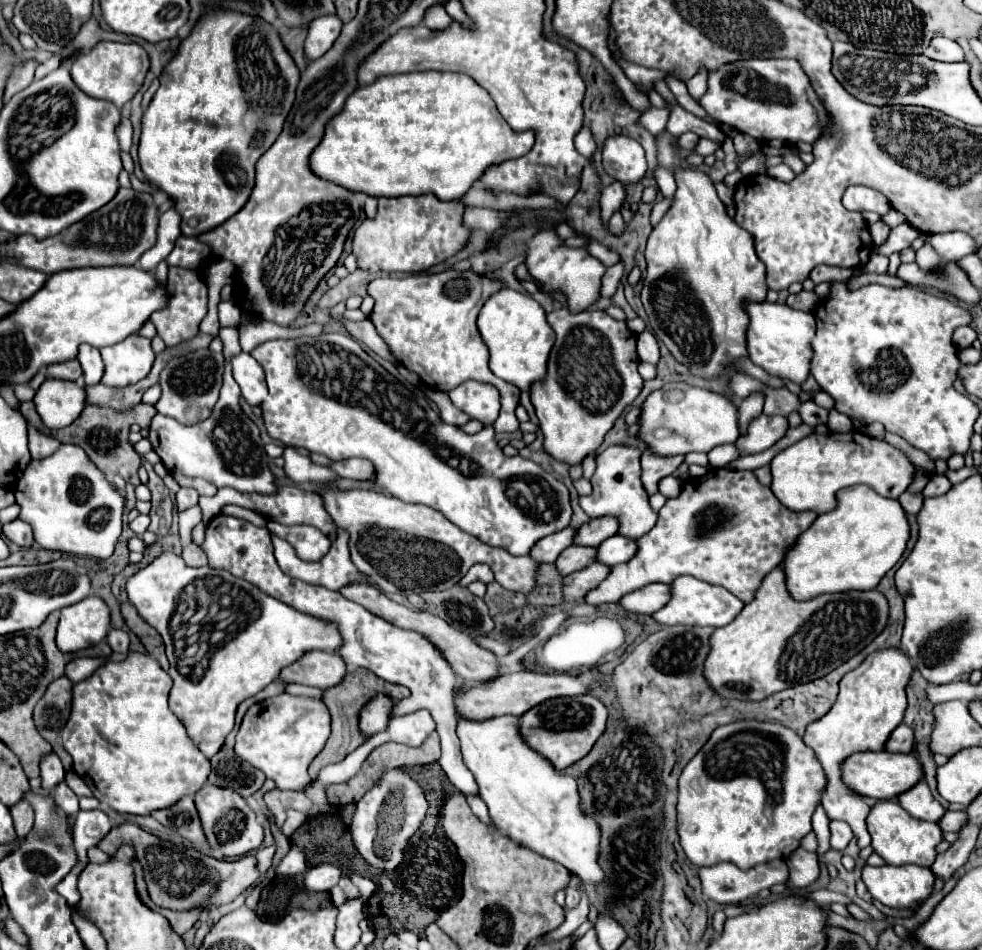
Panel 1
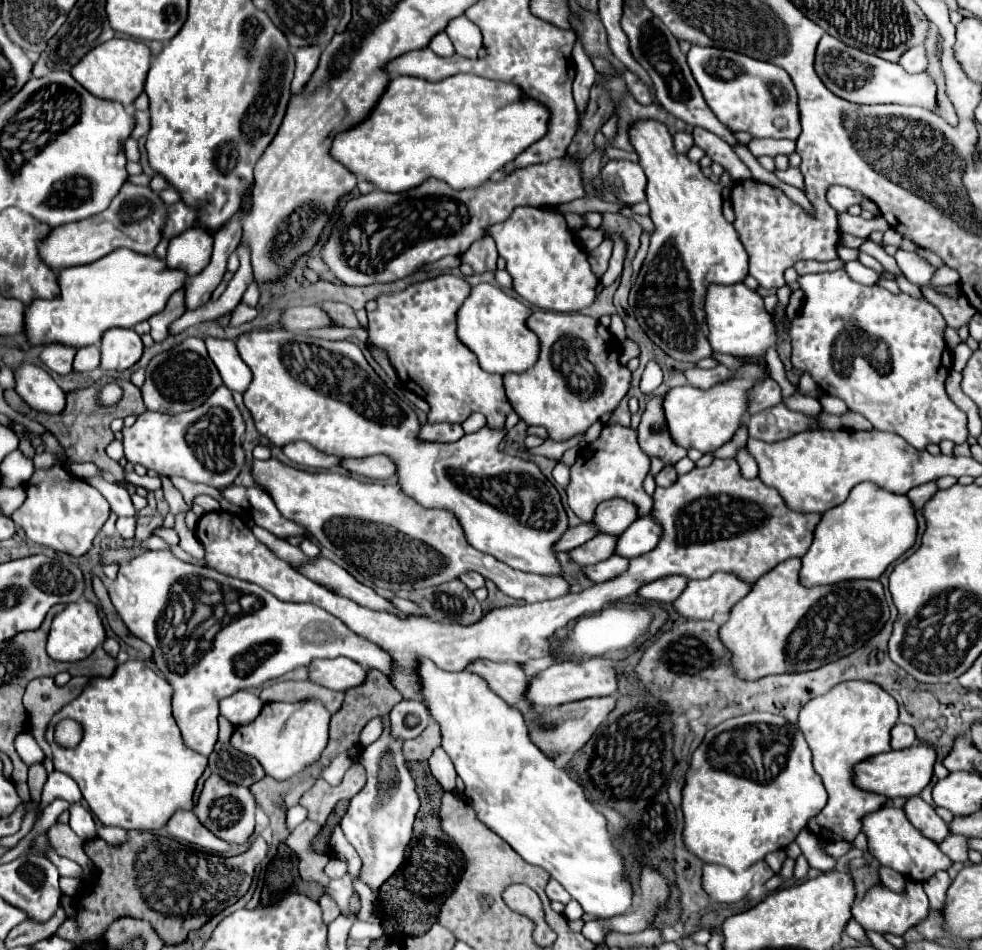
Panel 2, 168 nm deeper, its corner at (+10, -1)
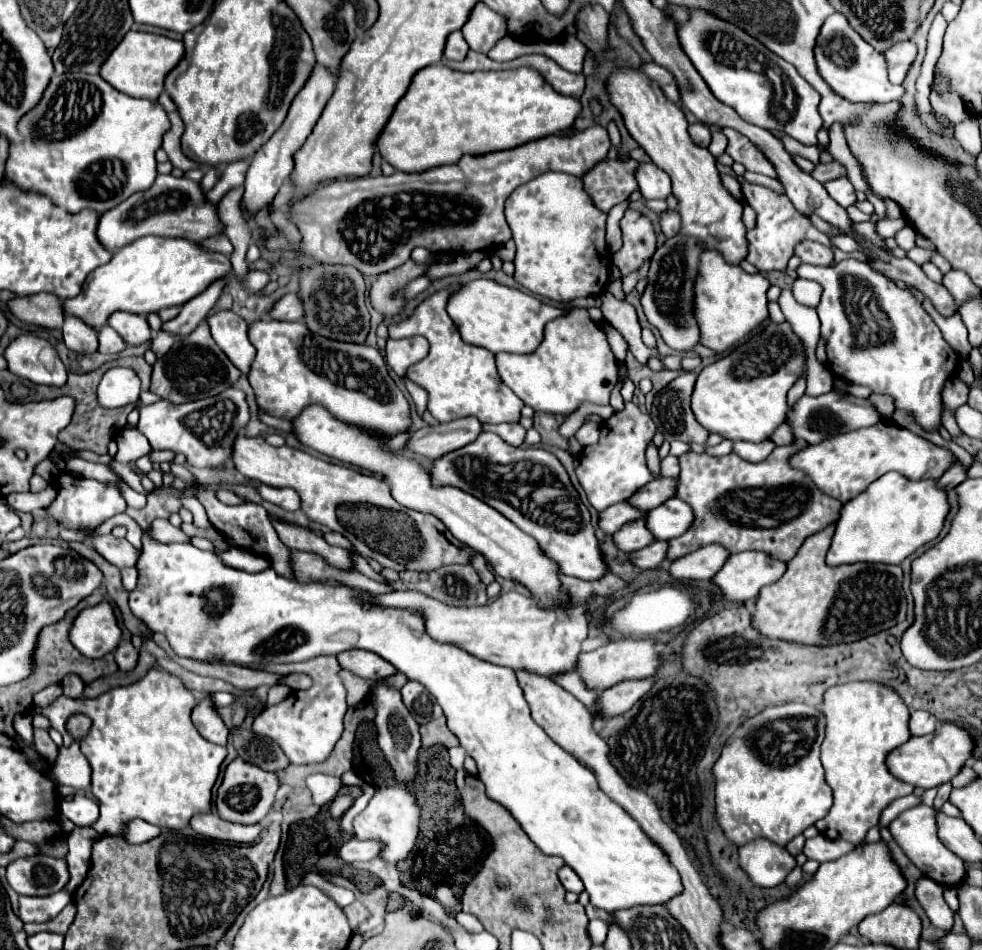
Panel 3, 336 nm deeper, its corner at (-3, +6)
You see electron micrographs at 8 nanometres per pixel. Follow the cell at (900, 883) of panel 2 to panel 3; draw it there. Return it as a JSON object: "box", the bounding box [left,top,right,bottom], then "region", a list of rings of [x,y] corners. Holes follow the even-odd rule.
{"box":[916,877,954,931],"region":[[[922,877],[916,881],[916,899],[920,901],[920,905],[924,907],[926,915],[930,917],[930,921],[940,927],[950,931],[952,923],[954,923],[954,913],[950,911],[950,907],[946,905],[944,897],[942,897],[942,887],[934,881],[930,881],[928,877]]]}

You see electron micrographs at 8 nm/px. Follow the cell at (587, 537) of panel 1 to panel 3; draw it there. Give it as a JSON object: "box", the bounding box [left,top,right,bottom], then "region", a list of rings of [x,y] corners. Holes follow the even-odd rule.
{"box":[626,477,678,513],"region":[[[666,477],[654,479],[648,485],[644,485],[636,495],[632,495],[632,499],[626,499],[626,503],[636,507],[638,511],[648,513],[652,507],[658,507],[666,499],[674,497],[676,483],[678,483],[678,479],[666,479]]]}

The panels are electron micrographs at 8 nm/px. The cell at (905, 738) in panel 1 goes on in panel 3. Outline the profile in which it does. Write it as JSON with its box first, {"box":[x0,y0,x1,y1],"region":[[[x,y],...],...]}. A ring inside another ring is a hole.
{"box":[910,711,936,737],"region":[[[914,711],[910,715],[910,733],[912,733],[912,737],[928,735],[934,729],[936,729],[936,717],[932,717],[930,713],[926,713],[926,711]]]}

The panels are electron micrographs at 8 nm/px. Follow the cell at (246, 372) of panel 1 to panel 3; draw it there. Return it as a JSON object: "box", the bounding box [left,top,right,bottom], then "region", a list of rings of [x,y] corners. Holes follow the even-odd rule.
{"box":[208,311,256,375],"region":[[[220,311],[216,315],[210,315],[208,325],[220,349],[244,375],[248,375],[248,367],[252,367],[252,359],[256,351],[248,339],[246,321],[232,311]]]}

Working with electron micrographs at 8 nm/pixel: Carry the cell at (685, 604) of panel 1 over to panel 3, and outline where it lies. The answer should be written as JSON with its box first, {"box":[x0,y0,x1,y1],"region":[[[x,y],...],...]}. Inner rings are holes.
{"box":[712,551,786,603],"region":[[[744,551],[730,555],[724,567],[714,575],[712,583],[722,591],[726,601],[746,603],[756,599],[762,587],[778,581],[784,571],[786,565],[766,553]]]}

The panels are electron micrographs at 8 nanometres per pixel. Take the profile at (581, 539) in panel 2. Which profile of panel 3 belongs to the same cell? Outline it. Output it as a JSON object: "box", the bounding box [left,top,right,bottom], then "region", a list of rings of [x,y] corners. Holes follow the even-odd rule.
{"box":[598,501,644,535],"region":[[[622,501],[622,503],[616,503],[616,505],[608,507],[606,511],[602,511],[598,525],[606,535],[614,535],[624,523],[640,519],[640,517],[644,517],[644,513],[640,513],[638,509],[634,509]]]}

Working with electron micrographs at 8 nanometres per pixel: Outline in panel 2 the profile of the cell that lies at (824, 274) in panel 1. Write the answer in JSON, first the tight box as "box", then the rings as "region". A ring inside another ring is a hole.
{"box":[795,260,843,276],"region":[[[801,260],[795,264],[795,270],[799,276],[803,274],[813,274],[813,272],[829,272],[829,270],[837,270],[843,268],[841,260],[831,260],[831,262],[817,262],[817,260]]]}

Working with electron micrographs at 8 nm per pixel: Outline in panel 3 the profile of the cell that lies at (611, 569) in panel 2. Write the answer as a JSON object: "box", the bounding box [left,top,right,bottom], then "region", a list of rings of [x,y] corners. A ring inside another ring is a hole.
{"box":[628,541,668,569],"region":[[[654,541],[650,543],[650,547],[644,547],[640,551],[634,551],[628,555],[628,561],[636,567],[636,569],[654,569],[658,567],[664,557],[666,557],[666,547],[668,543],[666,541]]]}

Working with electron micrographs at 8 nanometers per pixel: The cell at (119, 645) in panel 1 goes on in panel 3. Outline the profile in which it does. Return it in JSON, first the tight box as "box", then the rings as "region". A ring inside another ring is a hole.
{"box":[114,641,138,671],"region":[[[122,641],[120,647],[114,651],[114,657],[116,657],[116,663],[122,671],[130,671],[134,669],[136,665],[136,659],[138,659],[138,651],[132,647],[132,643],[128,641]]]}

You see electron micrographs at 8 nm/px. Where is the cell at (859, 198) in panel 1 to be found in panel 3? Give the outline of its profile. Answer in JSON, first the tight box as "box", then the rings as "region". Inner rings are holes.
{"box":[824,177,856,209],"region":[[[840,177],[840,179],[828,181],[828,183],[824,183],[824,187],[826,187],[828,195],[830,195],[838,205],[842,205],[844,209],[856,203],[856,189],[854,189],[854,185],[848,181],[848,177]]]}

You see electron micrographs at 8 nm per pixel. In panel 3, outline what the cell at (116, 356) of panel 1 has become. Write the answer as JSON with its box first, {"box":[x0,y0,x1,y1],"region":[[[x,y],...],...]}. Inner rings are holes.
{"box":[108,311,150,345],"region":[[[116,311],[110,315],[108,325],[122,335],[122,339],[128,345],[142,345],[150,341],[150,327],[146,317],[142,315],[134,315],[134,313],[124,313],[124,311]]]}

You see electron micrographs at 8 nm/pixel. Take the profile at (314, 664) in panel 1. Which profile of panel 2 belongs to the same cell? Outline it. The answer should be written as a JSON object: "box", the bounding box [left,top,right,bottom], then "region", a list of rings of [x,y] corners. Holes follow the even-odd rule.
{"box":[309,658,367,690],"region":[[[349,658],[317,660],[309,666],[309,680],[331,688],[331,690],[349,690],[365,682],[367,670]]]}

